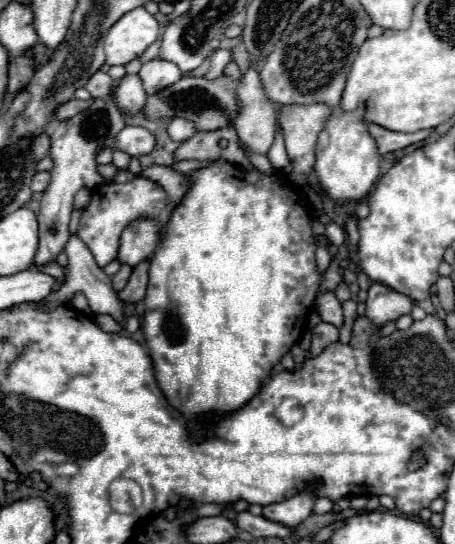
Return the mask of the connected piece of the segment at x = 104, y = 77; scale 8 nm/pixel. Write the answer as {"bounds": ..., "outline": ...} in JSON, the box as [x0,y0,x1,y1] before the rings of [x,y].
{"bounds":[86,72,112,98],"outline":[[[96,72],[92,74],[92,78],[86,82],[86,90],[92,94],[92,98],[108,98],[110,86],[112,86],[112,78],[106,72]]]}

